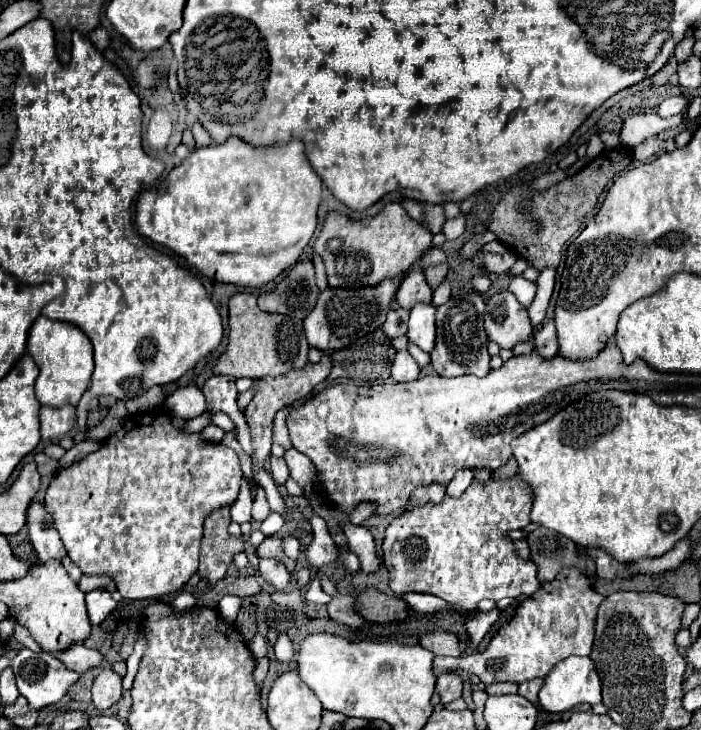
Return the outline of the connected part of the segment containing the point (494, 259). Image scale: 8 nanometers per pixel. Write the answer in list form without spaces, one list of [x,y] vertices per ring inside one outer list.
[[[506,251],[504,255],[482,255],[482,267],[486,273],[508,273],[514,265],[516,255]]]

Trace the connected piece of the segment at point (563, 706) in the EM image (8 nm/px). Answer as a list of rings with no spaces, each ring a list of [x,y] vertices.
[[[568,657],[550,671],[538,693],[538,703],[552,713],[562,713],[582,703],[602,703],[602,687],[590,657]]]

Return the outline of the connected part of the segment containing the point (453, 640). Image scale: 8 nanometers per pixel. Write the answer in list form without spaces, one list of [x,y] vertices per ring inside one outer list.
[[[444,631],[428,632],[428,635],[422,635],[420,645],[430,649],[434,655],[450,655],[450,657],[460,657],[459,639],[452,633]]]

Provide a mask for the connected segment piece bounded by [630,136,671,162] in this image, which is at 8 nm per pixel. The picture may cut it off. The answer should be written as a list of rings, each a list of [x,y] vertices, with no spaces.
[[[652,136],[630,150],[635,162],[645,162],[650,157],[658,155],[662,151],[670,151],[671,142],[662,141],[657,136]]]

